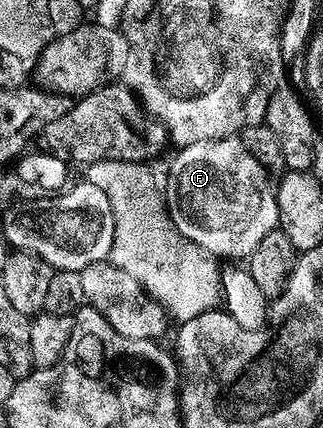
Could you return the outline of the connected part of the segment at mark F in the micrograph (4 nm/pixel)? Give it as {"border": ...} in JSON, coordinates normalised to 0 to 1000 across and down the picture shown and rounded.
{"border":[[[737,315],[678,329],[607,329],[567,348],[576,350],[542,371],[539,388],[526,395],[526,425],[517,421],[508,432],[514,491],[526,498],[545,540],[666,603],[771,603],[774,591],[793,586],[805,558],[817,558],[830,540],[864,533],[861,456],[824,393],[793,381],[780,362],[768,362],[749,322]]]}

